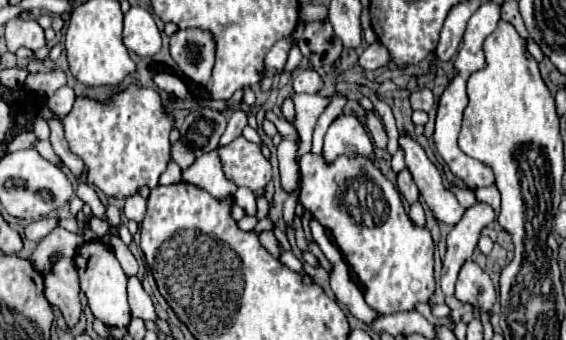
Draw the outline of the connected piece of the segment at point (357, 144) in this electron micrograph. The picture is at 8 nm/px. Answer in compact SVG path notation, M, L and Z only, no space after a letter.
M354 114L338 116L324 136L322 156L324 162L334 162L338 156L366 156L374 162L374 144Z

